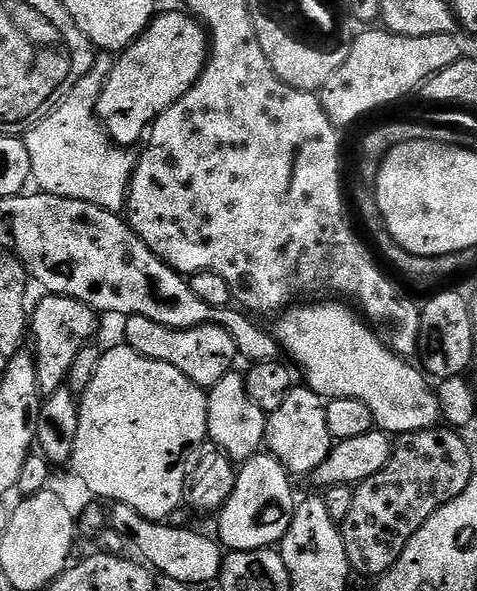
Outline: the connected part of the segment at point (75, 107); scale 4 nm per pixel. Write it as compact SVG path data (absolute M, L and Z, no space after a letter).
M101 52L93 60L90 72L74 83L74 91L70 91L42 123L23 134L22 140L26 151L30 151L32 181L39 192L94 203L111 213L120 213L128 200L128 185L132 182L138 157L135 152L132 154L117 145L104 132L104 126L96 116L98 99L113 60L113 54Z

